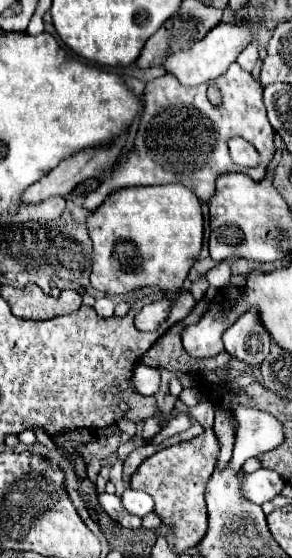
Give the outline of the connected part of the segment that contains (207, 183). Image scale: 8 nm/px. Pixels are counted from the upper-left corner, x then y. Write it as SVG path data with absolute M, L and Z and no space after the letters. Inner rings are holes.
M233 63L219 79L213 81L219 87L225 101L221 105L211 105L207 99L207 85L185 87L177 81L173 73L165 73L159 79L153 79L145 87L145 113L139 119L139 131L133 143L133 149L121 157L101 181L96 192L89 193L83 203L88 211L95 210L112 191L135 185L161 185L161 183L179 183L189 187L201 201L207 201L215 193L215 179L223 173L241 171L251 179L261 181L265 177L267 165L275 155L273 127L267 121L263 105L263 87L253 79L249 71L243 71ZM145 135L145 149L143 149ZM231 137L243 137L255 145L263 157L261 165L249 169L239 167L229 159L227 141ZM163 159L163 165L161 165Z

